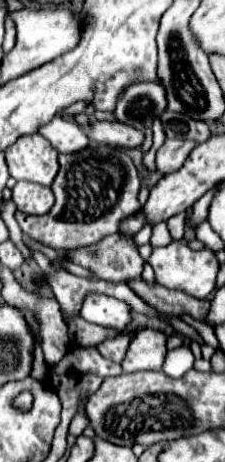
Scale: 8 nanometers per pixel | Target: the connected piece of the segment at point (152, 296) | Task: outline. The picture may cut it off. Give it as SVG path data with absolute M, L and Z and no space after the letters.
M138 279L138 283L128 283L128 285L148 305L154 305L158 311L164 311L164 313L182 315L186 311L198 321L204 321L204 315L208 311L208 299L194 299L182 291L170 291L162 285L150 287L144 279Z

